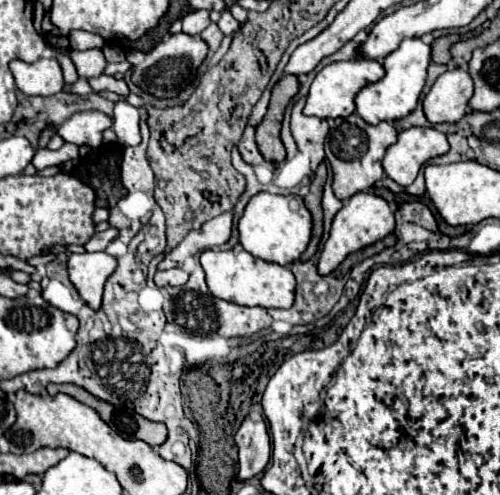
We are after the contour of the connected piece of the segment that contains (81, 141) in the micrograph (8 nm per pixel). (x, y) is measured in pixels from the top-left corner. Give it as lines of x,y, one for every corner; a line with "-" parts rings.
89,111
89,113
75,113
67,121
61,123
57,133
63,137
63,141
73,143
73,145
89,145
89,147
99,147
101,145
101,135
107,127
111,127
111,117
105,113

